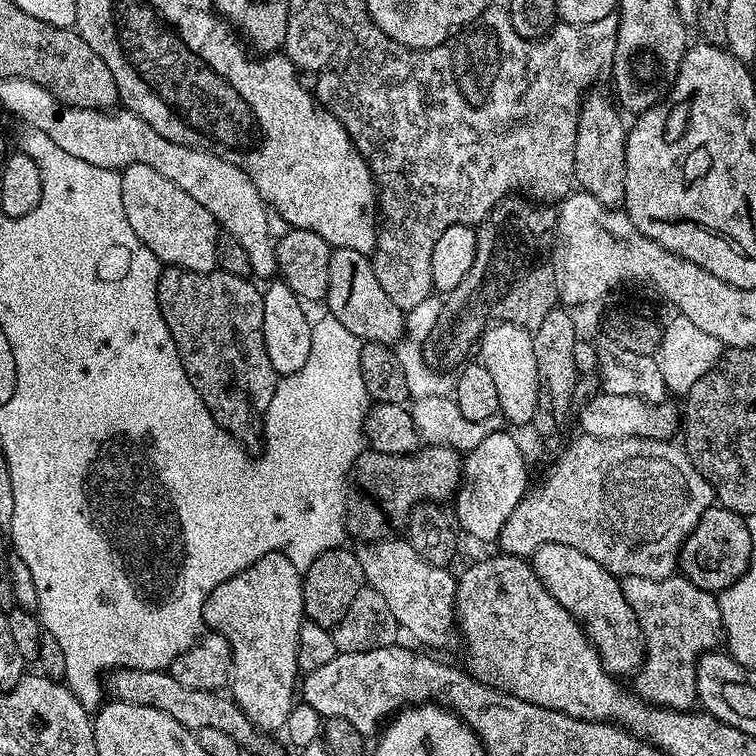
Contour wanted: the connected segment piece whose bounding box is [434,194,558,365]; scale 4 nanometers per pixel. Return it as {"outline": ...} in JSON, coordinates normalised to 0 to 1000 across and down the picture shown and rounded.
{"outline":[[[673,257],[651,274],[649,288],[630,302],[627,352],[622,352],[622,362],[616,362],[616,368],[606,373],[601,385],[591,388],[574,440],[577,466],[590,480],[607,483],[615,475],[612,471],[623,460],[626,464],[631,459],[635,444],[647,429],[676,426],[708,437],[717,431],[717,421],[722,421],[722,415],[737,406],[733,344],[728,337],[735,316],[735,282],[737,276],[724,269],[710,267],[688,257]]]}

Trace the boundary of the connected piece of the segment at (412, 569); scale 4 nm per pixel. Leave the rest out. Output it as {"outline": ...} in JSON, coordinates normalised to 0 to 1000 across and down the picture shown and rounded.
{"outline":[[[534,712],[481,717],[475,724],[470,731],[474,743],[479,743],[479,759],[485,776],[500,780],[500,786],[511,791],[511,802],[516,802],[525,827],[533,835],[536,831],[552,847],[552,853],[567,858],[595,856],[603,840],[601,827],[606,820],[602,806],[604,763],[597,762],[591,750],[560,741]]]}

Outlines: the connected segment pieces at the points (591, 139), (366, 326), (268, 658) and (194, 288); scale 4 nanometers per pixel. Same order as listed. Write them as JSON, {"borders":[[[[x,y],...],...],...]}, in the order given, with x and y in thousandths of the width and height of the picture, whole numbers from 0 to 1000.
{"borders":[[[[788,124],[774,126],[767,134],[767,155],[759,188],[761,242],[775,257],[791,262],[791,267],[803,275],[819,276],[828,257],[828,164],[820,160],[821,149],[808,131],[804,134],[799,127],[783,126]]],[[[462,328],[439,329],[433,402],[437,417],[478,452],[519,458],[534,443],[536,409],[516,399],[516,389],[505,384],[505,373],[500,373],[500,362],[495,362],[491,343],[480,333]]],[[[372,730],[341,738],[341,743],[276,786],[270,799],[270,824],[299,844],[304,854],[310,896],[304,919],[320,944],[331,950],[337,964],[369,970],[394,921],[394,839],[405,824],[399,758]]],[[[226,352],[218,353],[213,358],[212,372],[209,373],[209,405],[214,410],[214,421],[220,421],[220,431],[225,431],[225,442],[230,447],[230,458],[235,458],[238,478],[251,500],[251,505],[257,511],[257,516],[262,516],[272,542],[278,542],[278,548],[291,560],[291,563],[298,566],[306,577],[311,577],[324,590],[343,589],[347,578],[351,575],[352,552],[356,549],[360,537],[360,528],[362,526],[362,516],[365,515],[365,504],[368,501],[368,496],[362,489],[362,484],[358,483],[357,472],[352,463],[352,452],[348,450],[349,388],[344,381],[339,382],[332,374],[335,372],[329,366],[299,362],[290,357],[283,360],[253,360],[245,354],[229,354]]]]}

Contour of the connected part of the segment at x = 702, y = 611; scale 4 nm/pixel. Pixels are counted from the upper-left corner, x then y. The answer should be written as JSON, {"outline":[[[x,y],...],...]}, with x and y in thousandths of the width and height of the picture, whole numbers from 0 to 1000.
{"outline":[[[890,759],[874,767],[856,767],[843,762],[824,763],[825,790],[833,796],[833,807],[844,817],[844,828],[852,840],[852,874],[839,890],[839,914],[858,931],[874,937],[910,939],[922,930],[919,889],[921,877],[933,862],[946,858],[955,847],[952,802],[943,784],[918,775],[903,759]]]}

